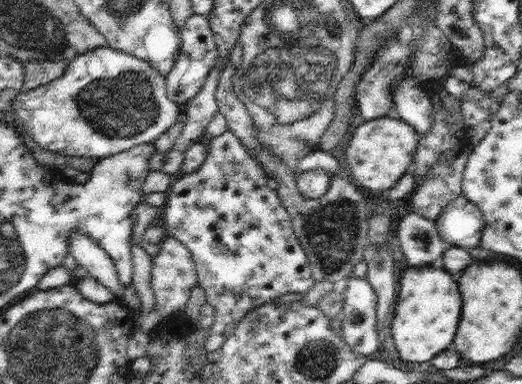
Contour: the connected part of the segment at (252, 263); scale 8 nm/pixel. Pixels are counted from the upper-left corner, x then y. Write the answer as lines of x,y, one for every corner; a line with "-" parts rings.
227,129
223,135
211,140
207,158
201,167
193,173
180,173
173,178
164,203
163,226
165,235
177,238
191,252
198,282
206,294
206,303
215,309
215,322
203,346
207,353
219,349
236,323
245,314
249,315
252,309
286,294
305,294
315,283
288,211
277,191
267,185
269,175
264,167
245,150
232,131

